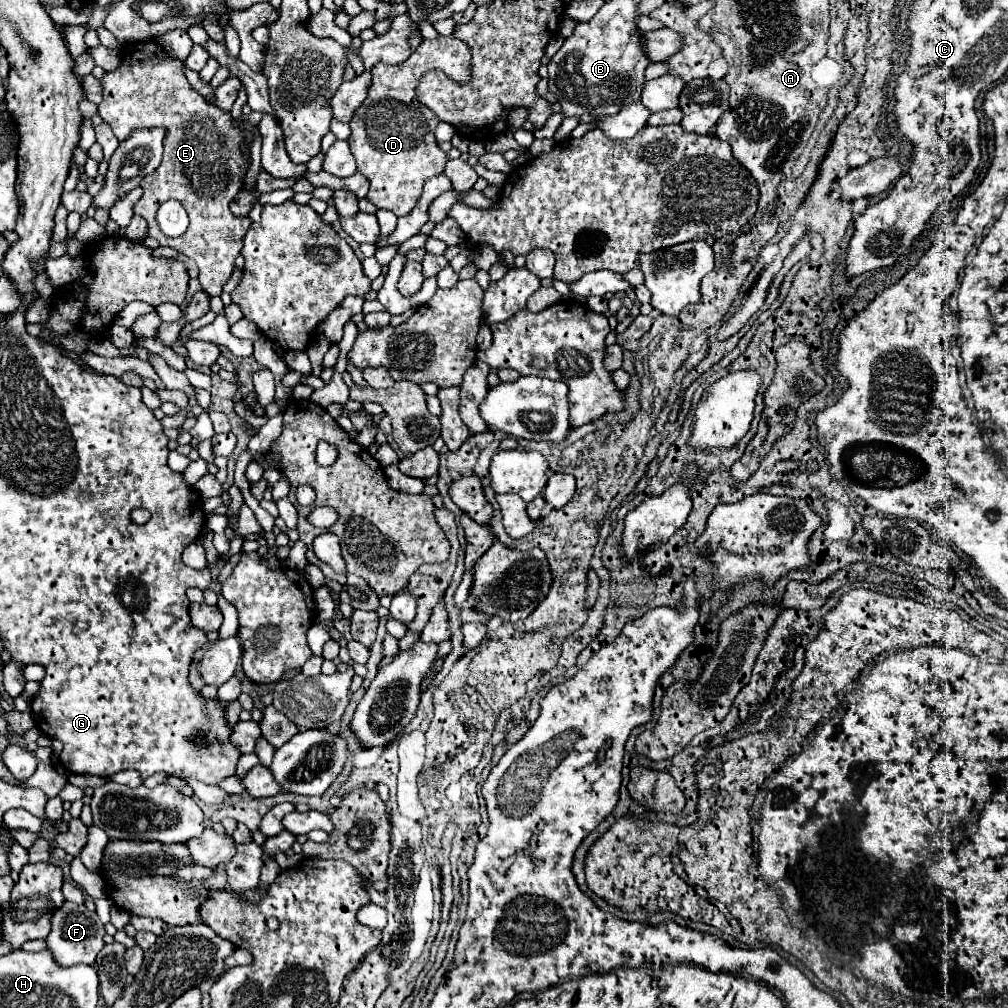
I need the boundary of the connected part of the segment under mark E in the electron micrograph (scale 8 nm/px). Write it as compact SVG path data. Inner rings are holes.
M135 43L135 45L127 45L129 49L123 47L125 49L123 51L123 65L113 73L103 75L103 79L101 79L103 101L97 107L97 111L103 117L103 121L107 121L111 125L111 129L119 141L127 139L129 133L137 127L163 127L165 129L165 141L163 141L165 151L163 151L161 167L157 167L151 175L147 175L143 179L143 183L141 183L143 197L135 203L133 213L141 215L149 223L149 237L157 239L161 245L173 247L175 251L191 257L197 263L201 287L209 295L221 295L223 285L231 279L233 263L243 249L243 237L252 224L248 217L235 217L229 206L243 186L241 180L243 177L243 157L239 157L239 145L241 145L239 129L235 129L233 117L229 113L215 109L213 103L209 103L203 95L199 95L187 83L187 79L183 75L185 65L181 61L169 57L165 51L161 51L161 47L157 43ZM167 199L177 199L185 207L185 211L191 219L191 225L183 237L171 239L171 237L163 235L157 221L155 221L155 213L157 213L159 205L165 203Z

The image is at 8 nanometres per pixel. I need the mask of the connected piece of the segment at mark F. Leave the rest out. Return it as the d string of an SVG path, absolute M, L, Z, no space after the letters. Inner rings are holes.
M65 901L57 911L55 911L55 917L51 919L51 933L47 937L47 945L49 945L49 951L53 953L55 961L63 967L71 967L71 965L79 965L79 963L87 963L87 965L93 965L95 963L95 957L97 953L103 949L103 935L105 935L105 929L103 929L103 923L99 921L99 917L89 911L85 905L75 905L75 903L69 903Z

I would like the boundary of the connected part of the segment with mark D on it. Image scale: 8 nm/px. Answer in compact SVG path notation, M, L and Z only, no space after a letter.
M455 37L425 39L419 49L401 65L379 63L371 69L373 83L365 103L351 117L349 147L357 159L357 171L363 173L371 187L367 199L377 209L389 209L397 217L411 213L419 201L419 193L429 177L443 173L449 161L447 153L435 139L439 117L419 103L415 89L421 77L429 71L441 71L449 79L467 85L471 81L471 53L469 47Z

